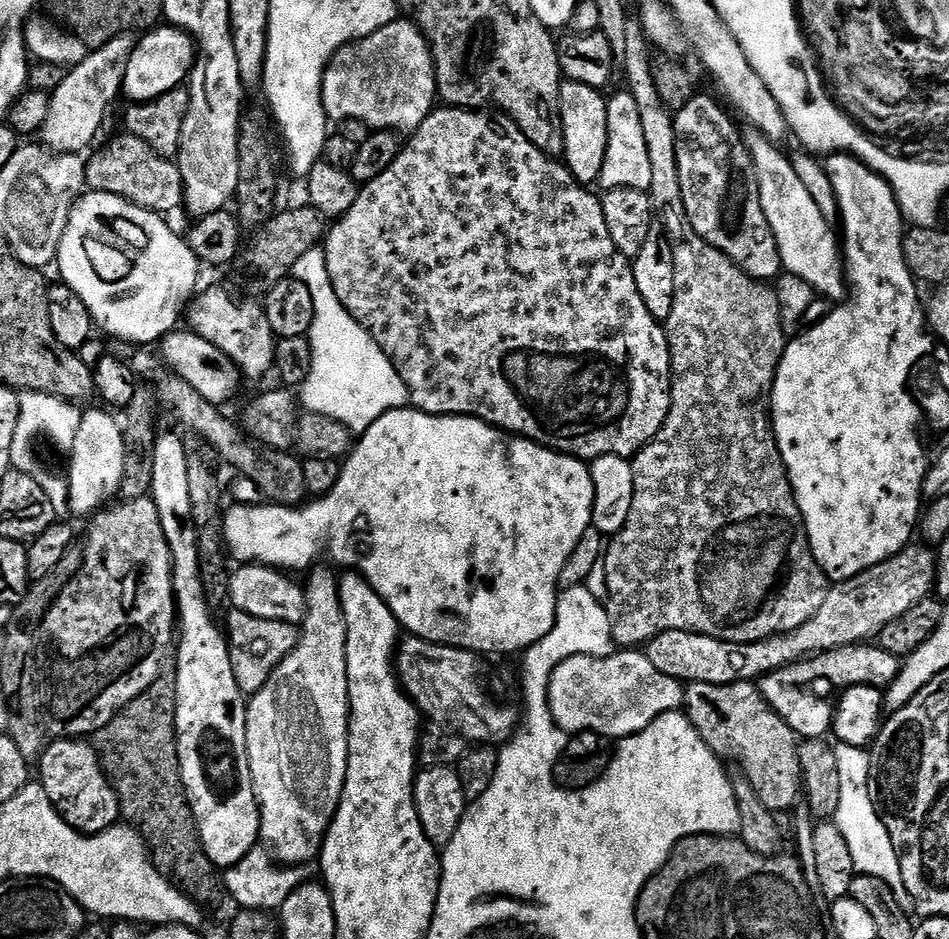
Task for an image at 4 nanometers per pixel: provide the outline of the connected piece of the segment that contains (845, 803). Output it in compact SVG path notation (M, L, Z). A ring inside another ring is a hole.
M844 748L839 751L839 766L851 779L844 778L840 781L839 804L834 823L842 830L850 846L857 873L882 878L888 887L894 888L903 881L899 849L895 837L889 832L887 821L880 815L873 791L871 794L868 788L870 760L866 753L868 752L862 748Z

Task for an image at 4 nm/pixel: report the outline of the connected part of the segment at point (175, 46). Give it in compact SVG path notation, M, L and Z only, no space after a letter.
M164 24L143 36L132 51L122 86L123 95L128 96L134 104L156 100L162 94L181 87L191 77L198 59L195 39L183 29Z

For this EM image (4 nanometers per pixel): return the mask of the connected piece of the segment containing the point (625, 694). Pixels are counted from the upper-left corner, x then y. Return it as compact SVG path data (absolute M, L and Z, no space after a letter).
M621 649L608 656L575 655L555 668L551 684L546 690L551 714L559 728L566 734L592 731L603 739L621 740L635 736L652 725L662 714L679 711L686 702L686 688L683 681L664 674L645 651Z

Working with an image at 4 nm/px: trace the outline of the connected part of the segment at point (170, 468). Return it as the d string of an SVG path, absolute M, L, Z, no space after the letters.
M166 432L159 433L156 438L155 450L152 451L152 490L150 498L155 502L159 510L159 517L162 521L163 533L166 534L166 540L170 546L172 558L172 581L177 603L178 620L178 643L174 668L174 683L176 686L176 742L180 745L180 772L184 775L184 786L188 789L188 798L192 805L192 812L196 815L196 823L200 825L200 840L204 843L206 854L216 864L217 869L227 870L233 868L235 864L242 862L244 858L257 847L261 839L260 834L260 803L256 800L256 787L252 781L252 770L250 768L249 744L246 742L248 733L248 698L244 691L238 686L236 675L232 669L230 656L228 652L228 642L225 633L220 630L212 618L212 614L206 602L206 588L200 574L200 562L202 555L198 544L198 530L192 516L192 503L190 502L190 487L188 481L188 462L187 452L183 437L178 433Z

